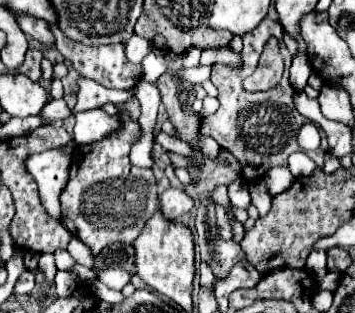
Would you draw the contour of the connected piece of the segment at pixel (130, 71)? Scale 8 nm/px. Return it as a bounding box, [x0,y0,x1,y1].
[49,25,141,89]

